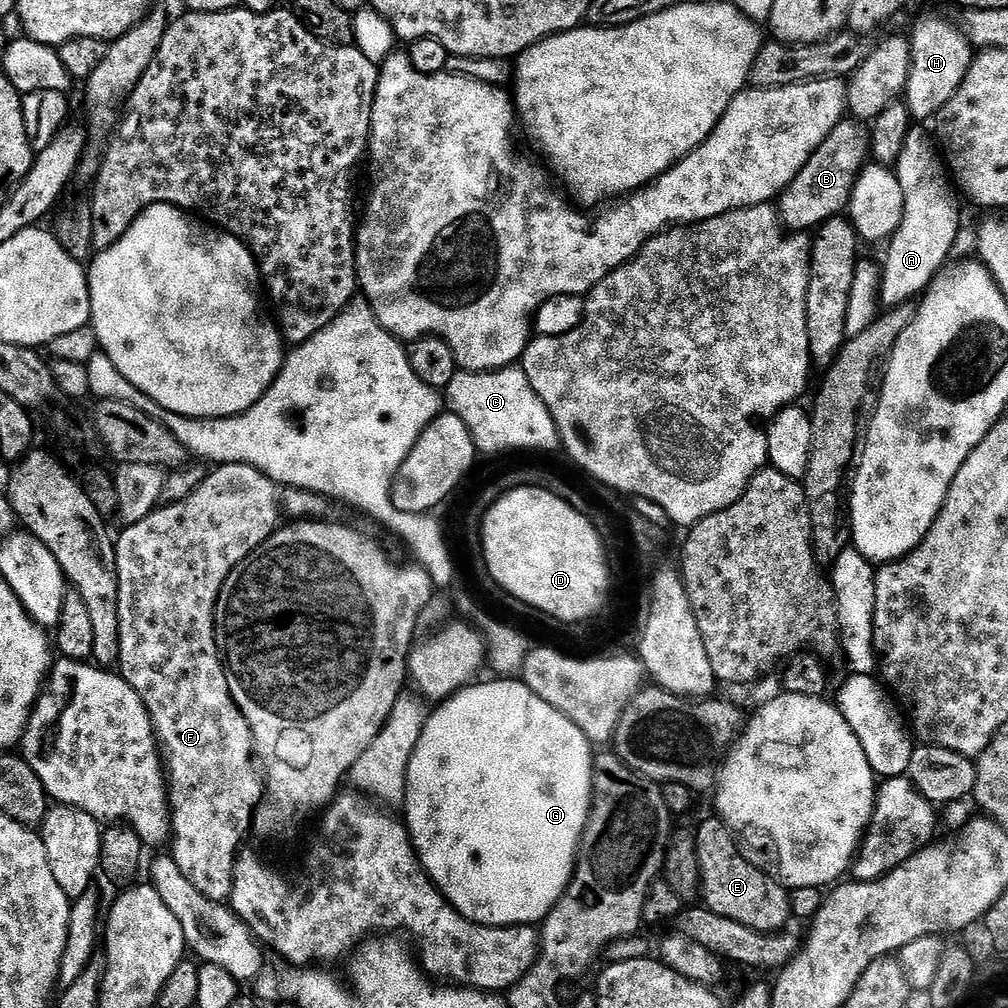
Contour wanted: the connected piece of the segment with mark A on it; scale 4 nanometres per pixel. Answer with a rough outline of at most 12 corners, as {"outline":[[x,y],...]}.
{"outline":[[927,127],[894,163],[904,217],[878,296],[907,303],[945,265],[960,204]]}

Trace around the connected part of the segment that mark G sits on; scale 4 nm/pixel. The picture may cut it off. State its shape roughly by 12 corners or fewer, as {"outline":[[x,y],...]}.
{"outline":[[516,678],[456,691],[408,763],[420,865],[535,925],[592,804],[587,734]]}

